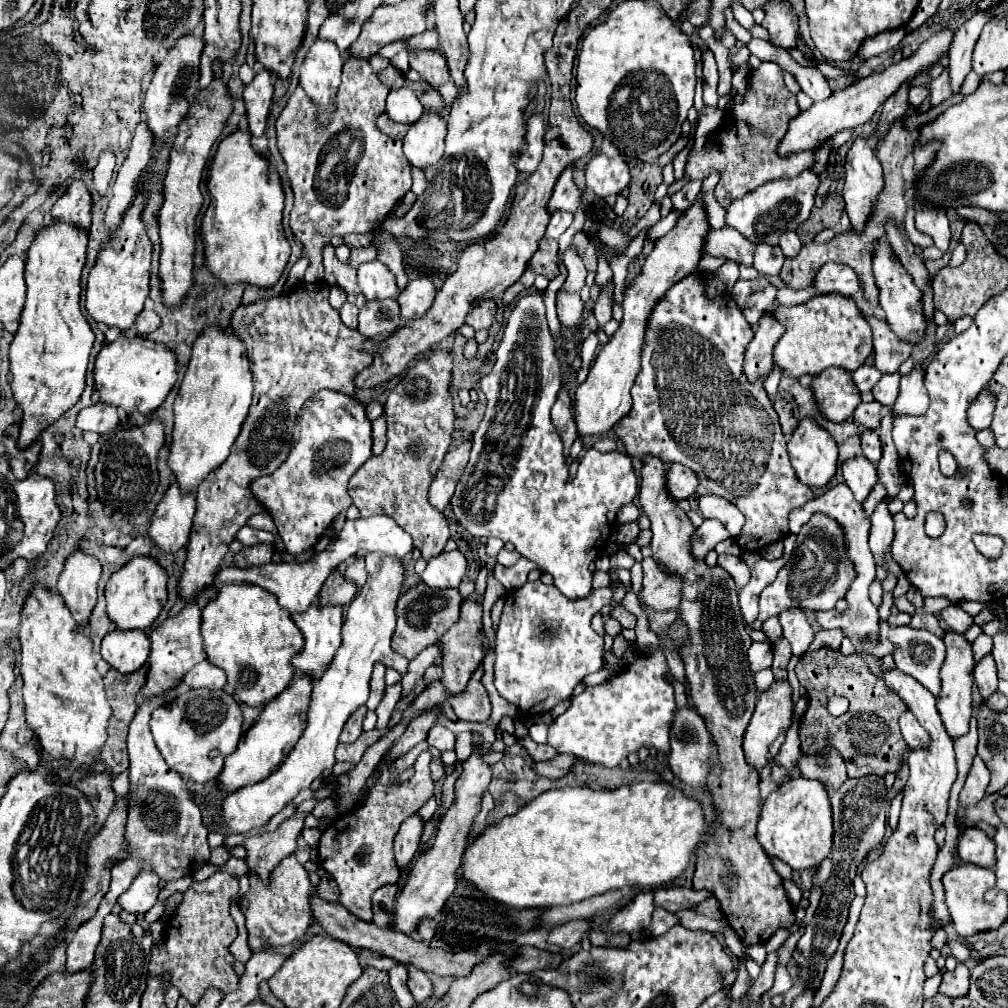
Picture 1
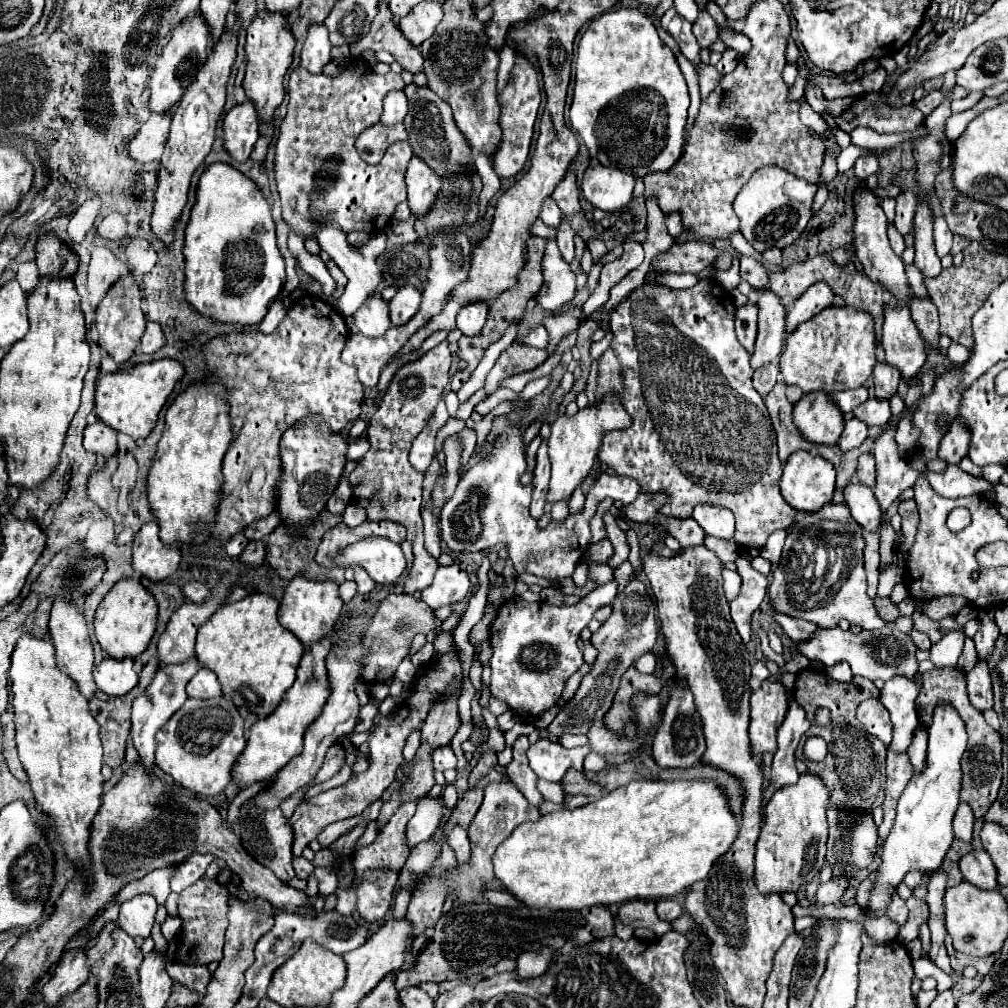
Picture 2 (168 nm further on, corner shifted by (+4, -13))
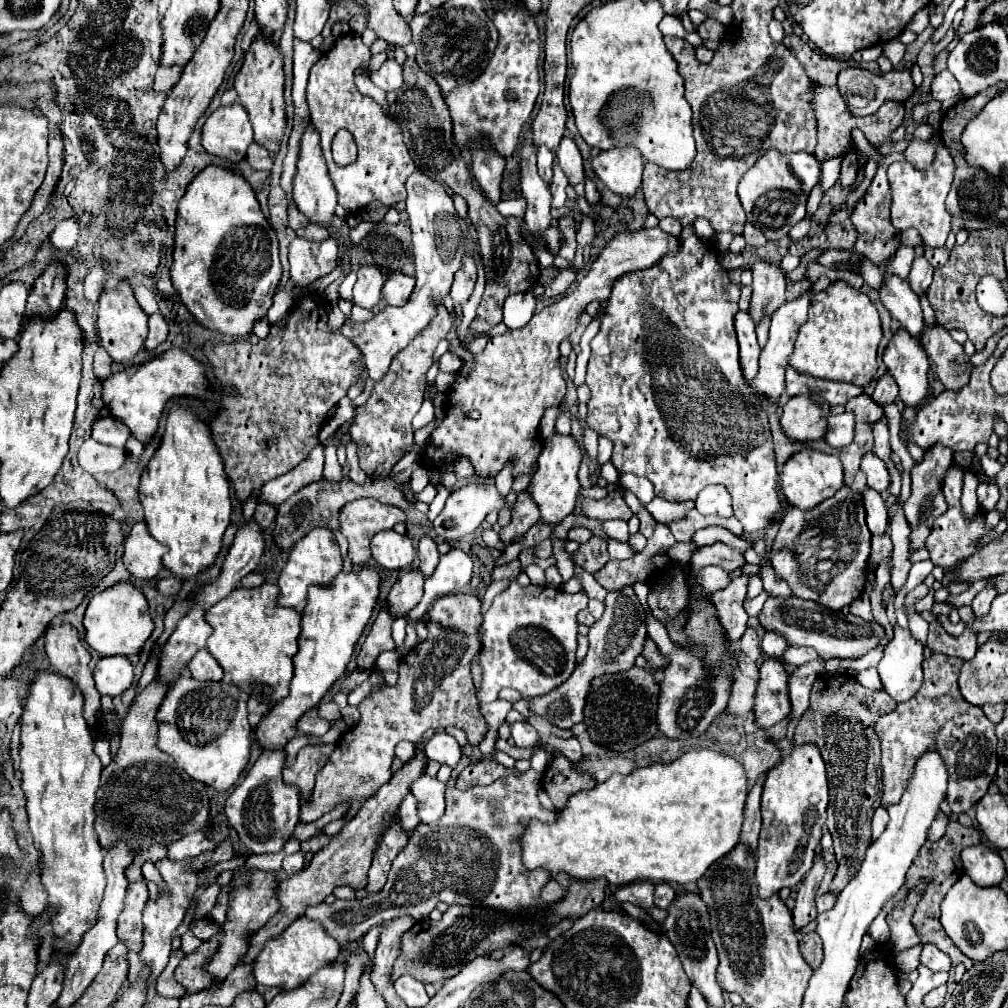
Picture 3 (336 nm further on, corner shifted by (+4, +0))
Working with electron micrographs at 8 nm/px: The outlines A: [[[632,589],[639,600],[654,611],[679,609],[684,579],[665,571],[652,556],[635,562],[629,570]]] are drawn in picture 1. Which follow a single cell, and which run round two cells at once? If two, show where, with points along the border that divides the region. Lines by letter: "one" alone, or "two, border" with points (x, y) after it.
A: two, border (641, 562), (643, 571), (642, 587), (640, 590), (641, 601)

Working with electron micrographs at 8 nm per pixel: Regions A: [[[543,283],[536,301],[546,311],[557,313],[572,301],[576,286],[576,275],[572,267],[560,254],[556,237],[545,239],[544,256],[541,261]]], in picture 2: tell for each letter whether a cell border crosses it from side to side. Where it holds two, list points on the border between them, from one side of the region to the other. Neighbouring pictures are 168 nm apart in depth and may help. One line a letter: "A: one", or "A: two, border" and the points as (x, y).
A: one

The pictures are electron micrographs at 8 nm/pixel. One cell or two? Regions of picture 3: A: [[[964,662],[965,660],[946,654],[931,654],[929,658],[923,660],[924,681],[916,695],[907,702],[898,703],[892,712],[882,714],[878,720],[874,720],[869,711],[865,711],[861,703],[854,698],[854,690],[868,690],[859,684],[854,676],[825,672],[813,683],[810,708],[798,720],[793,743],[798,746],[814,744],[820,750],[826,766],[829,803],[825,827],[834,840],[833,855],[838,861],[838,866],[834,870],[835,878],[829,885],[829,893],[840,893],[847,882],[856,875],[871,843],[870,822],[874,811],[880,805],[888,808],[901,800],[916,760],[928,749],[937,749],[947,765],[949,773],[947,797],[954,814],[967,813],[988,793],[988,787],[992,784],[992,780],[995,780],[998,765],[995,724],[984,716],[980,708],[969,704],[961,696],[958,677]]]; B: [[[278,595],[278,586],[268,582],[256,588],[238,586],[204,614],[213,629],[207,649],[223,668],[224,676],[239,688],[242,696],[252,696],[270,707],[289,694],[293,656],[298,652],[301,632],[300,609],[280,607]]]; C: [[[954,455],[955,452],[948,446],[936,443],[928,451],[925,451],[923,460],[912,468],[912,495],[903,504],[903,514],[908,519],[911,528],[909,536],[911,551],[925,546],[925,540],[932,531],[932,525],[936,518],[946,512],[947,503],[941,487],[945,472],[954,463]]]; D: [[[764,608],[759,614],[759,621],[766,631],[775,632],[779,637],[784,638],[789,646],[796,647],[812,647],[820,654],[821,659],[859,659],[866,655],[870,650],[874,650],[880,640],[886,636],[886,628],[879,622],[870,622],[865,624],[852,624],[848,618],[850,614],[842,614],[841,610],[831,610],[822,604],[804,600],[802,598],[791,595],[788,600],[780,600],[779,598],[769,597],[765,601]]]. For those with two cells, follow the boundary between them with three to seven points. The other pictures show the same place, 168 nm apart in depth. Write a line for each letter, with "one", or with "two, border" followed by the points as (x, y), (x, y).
A: two, border (875, 720), (872, 727), (880, 744), (880, 767), (882, 771), (881, 804)
B: one
C: one
D: one

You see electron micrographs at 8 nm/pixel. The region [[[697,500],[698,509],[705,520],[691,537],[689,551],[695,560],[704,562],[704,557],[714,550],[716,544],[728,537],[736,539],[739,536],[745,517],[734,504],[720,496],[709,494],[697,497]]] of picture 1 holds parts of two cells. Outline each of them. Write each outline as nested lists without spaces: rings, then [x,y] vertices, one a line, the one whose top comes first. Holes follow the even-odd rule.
[[[712,494],[697,497],[698,509],[705,519],[715,519],[722,523],[728,530],[730,537],[736,539],[742,527],[744,527],[745,517],[738,511],[738,508],[721,498]]]
[[[705,519],[691,537],[689,551],[692,553],[692,557],[695,557],[695,560],[704,562],[706,554],[714,550],[716,544],[728,539],[728,537],[730,537],[730,533],[720,521]]]

